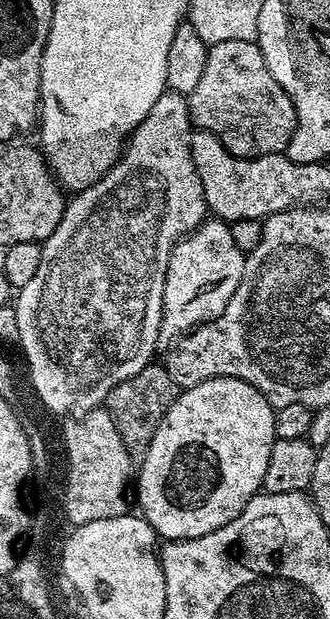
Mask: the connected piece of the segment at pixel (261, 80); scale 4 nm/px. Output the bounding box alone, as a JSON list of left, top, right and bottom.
[187,40,297,158]

